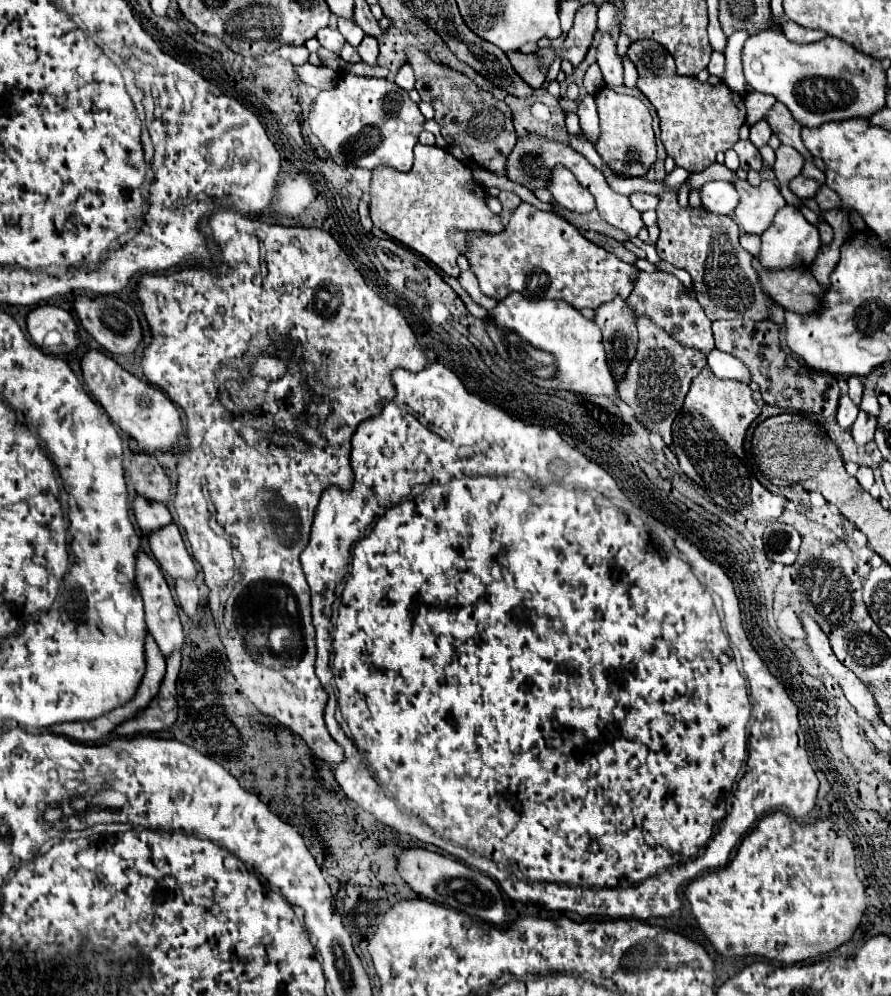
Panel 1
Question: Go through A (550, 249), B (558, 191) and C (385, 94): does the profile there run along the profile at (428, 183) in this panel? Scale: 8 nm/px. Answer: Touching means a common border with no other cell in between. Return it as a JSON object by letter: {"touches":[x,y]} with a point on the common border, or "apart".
{"A":{"touches":[450,241]},"B":"apart","C":{"touches":[395,168]}}

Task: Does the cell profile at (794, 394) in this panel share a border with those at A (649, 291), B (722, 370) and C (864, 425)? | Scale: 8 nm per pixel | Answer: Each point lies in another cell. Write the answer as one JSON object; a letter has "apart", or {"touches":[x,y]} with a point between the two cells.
{"A":{"touches":[713,335]},"B":{"touches":[736,358]},"C":"apart"}

